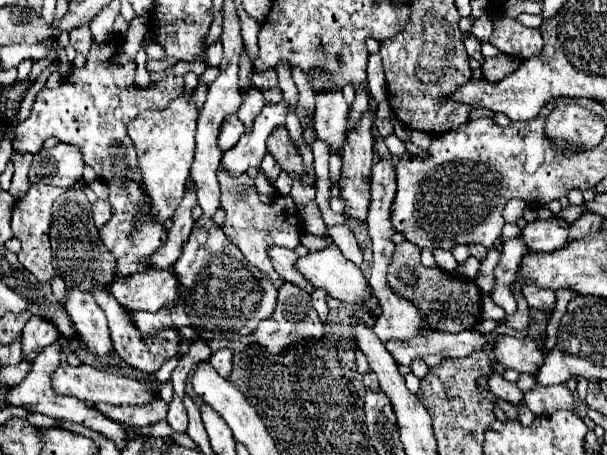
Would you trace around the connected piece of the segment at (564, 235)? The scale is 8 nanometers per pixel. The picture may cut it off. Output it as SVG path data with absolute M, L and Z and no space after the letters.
M554 215L550 219L538 219L538 221L528 223L520 233L528 245L528 251L550 253L568 243L570 223Z

